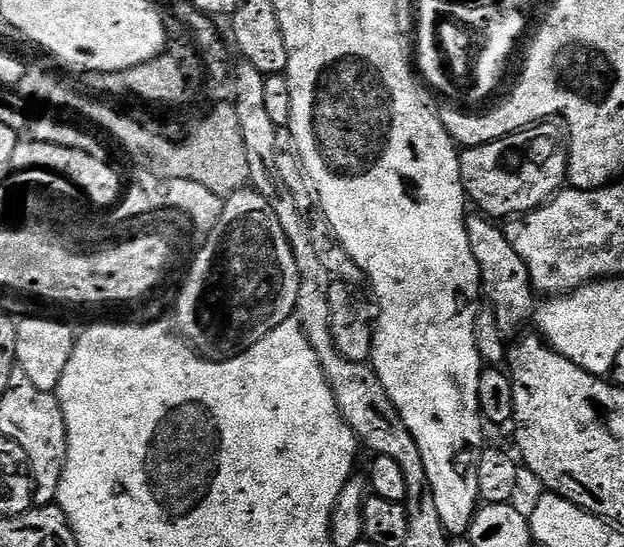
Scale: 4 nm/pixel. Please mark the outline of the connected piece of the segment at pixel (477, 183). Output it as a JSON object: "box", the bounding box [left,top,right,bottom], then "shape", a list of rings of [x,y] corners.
{"box":[460,126,567,218],"shape":[[[531,126],[487,144],[461,149],[460,178],[469,203],[479,213],[490,218],[520,216],[546,203],[567,183],[567,137],[561,127],[546,127],[550,126]]]}

